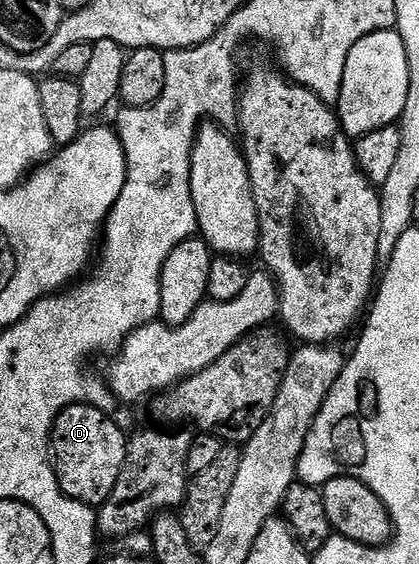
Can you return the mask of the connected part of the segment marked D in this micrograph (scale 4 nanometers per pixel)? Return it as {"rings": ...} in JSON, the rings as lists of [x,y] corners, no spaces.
{"rings":[[[72,403],[58,414],[54,428],[50,431],[50,457],[60,489],[68,497],[95,509],[101,507],[104,501],[108,501],[112,489],[116,489],[116,481],[126,460],[127,432],[122,432],[110,418],[107,412],[98,407],[91,407],[88,403]]]}

